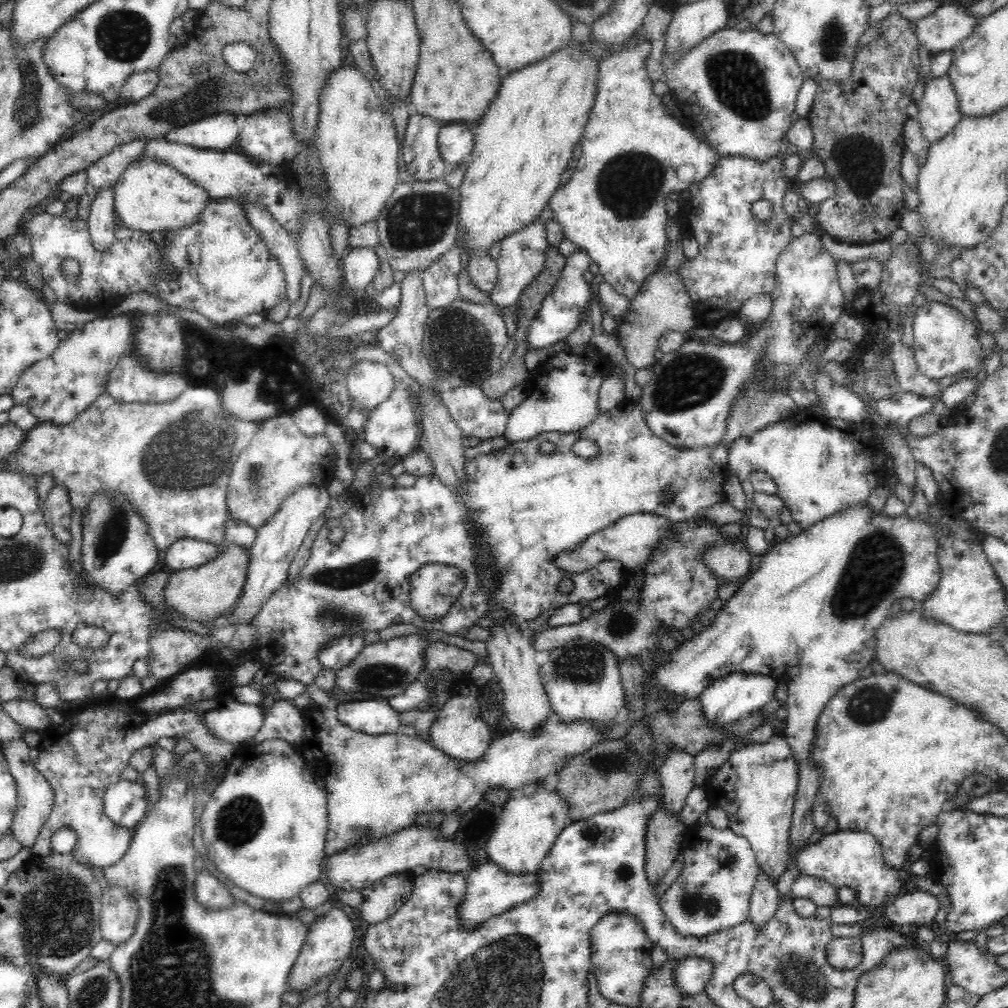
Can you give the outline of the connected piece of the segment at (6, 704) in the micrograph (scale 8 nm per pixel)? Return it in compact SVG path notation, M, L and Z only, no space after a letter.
M16 699L1 701L2 711L6 712L20 727L26 730L44 732L52 725L44 708L37 702Z

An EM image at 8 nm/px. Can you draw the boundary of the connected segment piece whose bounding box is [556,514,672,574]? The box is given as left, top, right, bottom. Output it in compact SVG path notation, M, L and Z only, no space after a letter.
M630 514L618 518L610 526L606 526L606 528L590 535L576 549L572 549L570 552L558 553L556 565L558 570L578 574L579 571L594 568L598 562L614 560L620 561L630 572L638 570L642 572L642 570L646 570L646 562L650 558L651 552L658 546L659 539L662 538L662 534L666 534L666 530L670 526L672 526L672 521L655 514Z

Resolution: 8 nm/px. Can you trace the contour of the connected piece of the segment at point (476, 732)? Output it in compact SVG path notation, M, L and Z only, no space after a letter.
M460 683L457 695L448 699L438 714L430 733L430 743L438 750L463 762L474 762L486 754L486 748L492 742L489 727L482 720L478 705L479 688L474 683Z

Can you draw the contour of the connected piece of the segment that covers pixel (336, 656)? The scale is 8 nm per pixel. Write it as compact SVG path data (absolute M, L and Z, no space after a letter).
M349 634L344 637L336 637L332 641L325 642L326 648L318 654L318 661L322 663L322 669L337 671L352 663L357 658L358 652L365 646L363 636Z

